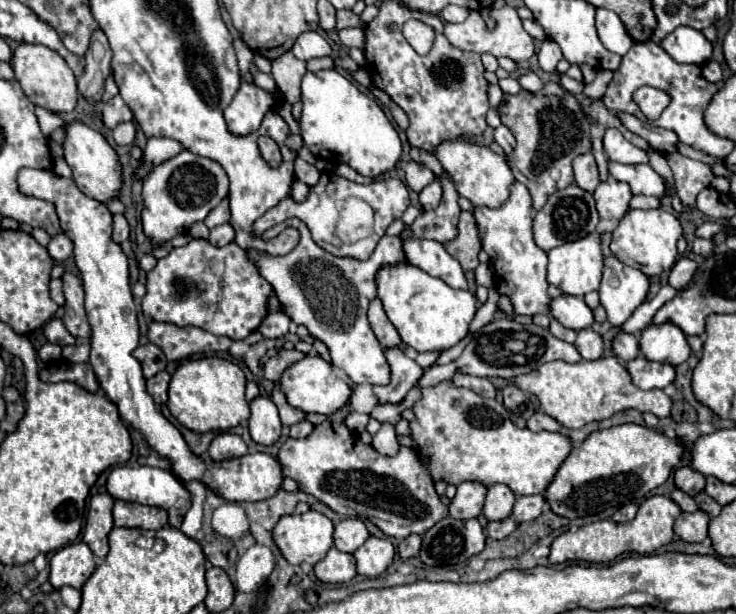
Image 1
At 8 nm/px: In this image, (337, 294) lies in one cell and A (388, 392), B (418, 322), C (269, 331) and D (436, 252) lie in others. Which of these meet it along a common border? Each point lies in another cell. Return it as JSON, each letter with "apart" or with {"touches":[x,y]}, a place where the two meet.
{"A":{"touches":[390,371]},"B":{"touches":[380,269]},"C":{"touches":[287,315]},"D":{"touches":[403,248]}}

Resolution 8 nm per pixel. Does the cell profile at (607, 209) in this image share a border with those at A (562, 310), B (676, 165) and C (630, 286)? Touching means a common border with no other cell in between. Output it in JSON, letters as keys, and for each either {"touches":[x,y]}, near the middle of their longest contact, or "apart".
{"A":"apart","B":"apart","C":"apart"}

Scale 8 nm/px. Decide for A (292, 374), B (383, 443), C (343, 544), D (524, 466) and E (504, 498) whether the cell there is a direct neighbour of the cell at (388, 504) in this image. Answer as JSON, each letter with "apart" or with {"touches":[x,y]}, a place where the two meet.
{"A":{"touches":[337,410]},"B":{"touches":[384,454]},"C":{"touches":[354,515]},"D":{"touches":[427,465]},"E":"apart"}

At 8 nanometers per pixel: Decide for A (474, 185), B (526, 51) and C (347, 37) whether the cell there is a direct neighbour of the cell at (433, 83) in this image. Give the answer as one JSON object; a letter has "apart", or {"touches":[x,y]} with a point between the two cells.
{"A":{"touches":[449,140]},"B":{"touches":[454,45]},"C":{"touches":[364,39]}}

